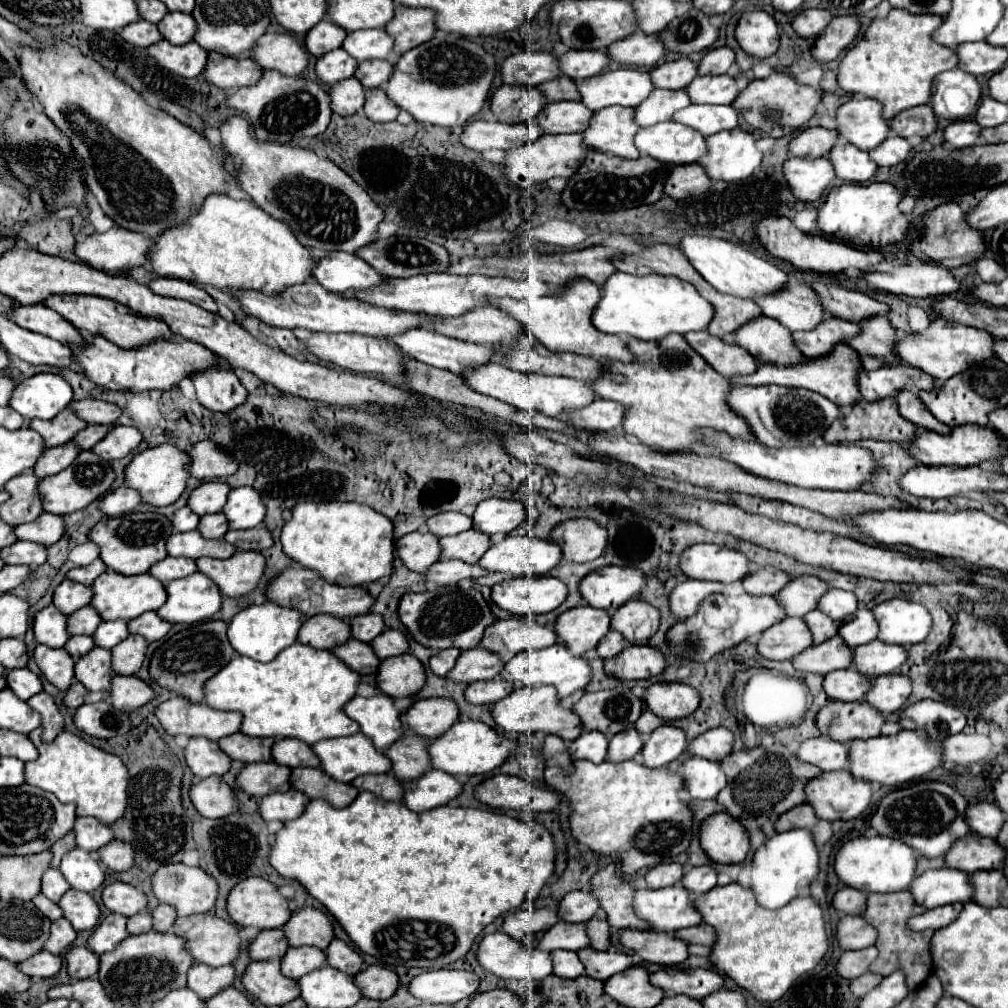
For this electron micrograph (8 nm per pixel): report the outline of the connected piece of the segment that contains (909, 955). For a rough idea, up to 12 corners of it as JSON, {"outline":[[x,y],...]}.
{"outline":[[910,891],[868,893],[864,919],[878,929],[872,973],[906,973],[914,991],[932,973],[934,931]]}

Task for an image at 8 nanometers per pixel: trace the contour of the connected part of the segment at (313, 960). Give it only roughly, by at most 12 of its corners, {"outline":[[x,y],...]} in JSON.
{"outline":[[292,947],[282,973],[300,979],[326,965],[324,951]]}

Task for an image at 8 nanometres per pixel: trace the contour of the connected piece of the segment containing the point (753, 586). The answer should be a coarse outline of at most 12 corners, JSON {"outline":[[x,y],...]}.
{"outline":[[764,567],[744,577],[750,595],[778,595],[792,575]]}

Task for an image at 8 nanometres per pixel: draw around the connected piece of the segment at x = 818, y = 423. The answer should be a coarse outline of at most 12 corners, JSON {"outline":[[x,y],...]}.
{"outline":[[734,387],[726,401],[766,447],[820,443],[842,417],[808,389]]}

